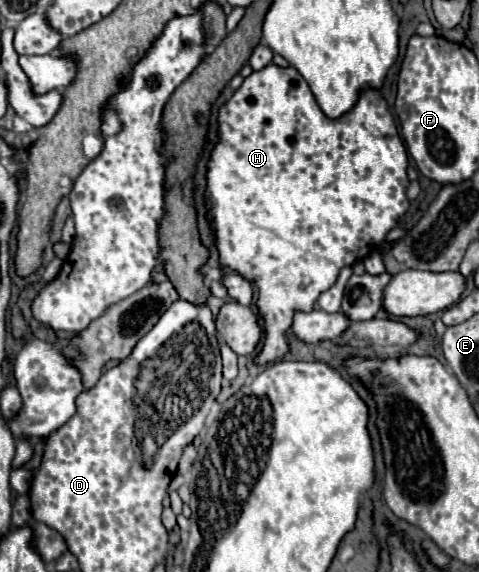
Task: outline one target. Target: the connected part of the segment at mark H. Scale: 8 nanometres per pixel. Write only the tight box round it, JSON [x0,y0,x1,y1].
[206,65,408,363]

